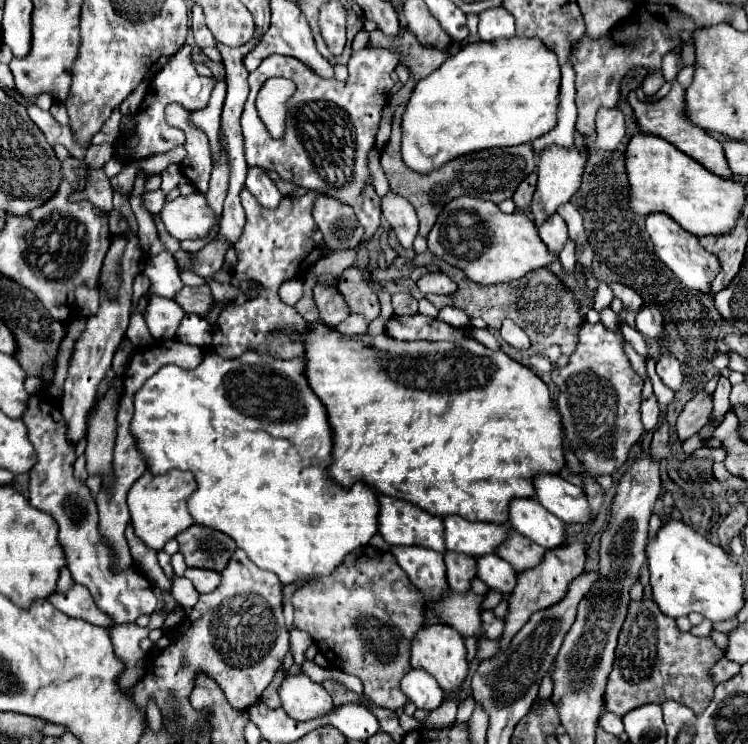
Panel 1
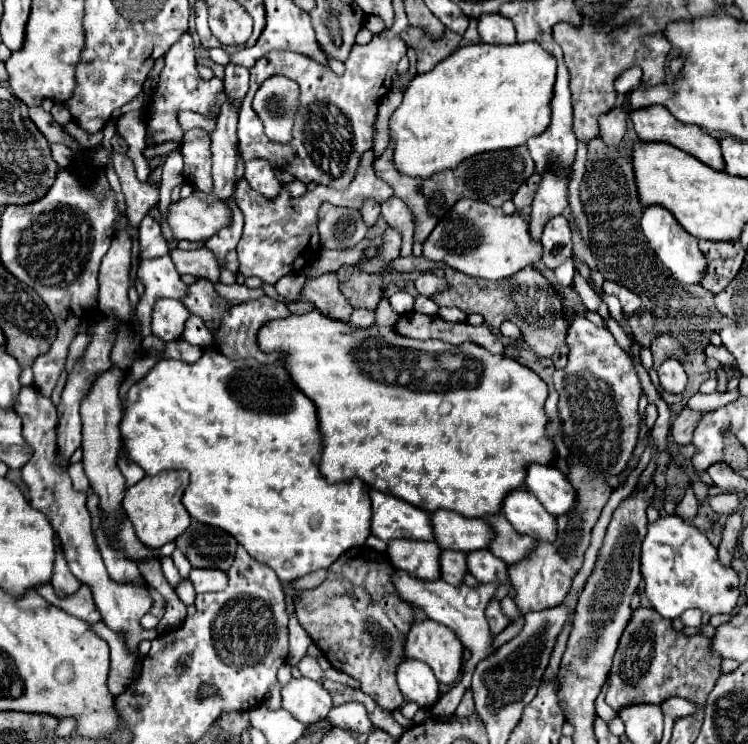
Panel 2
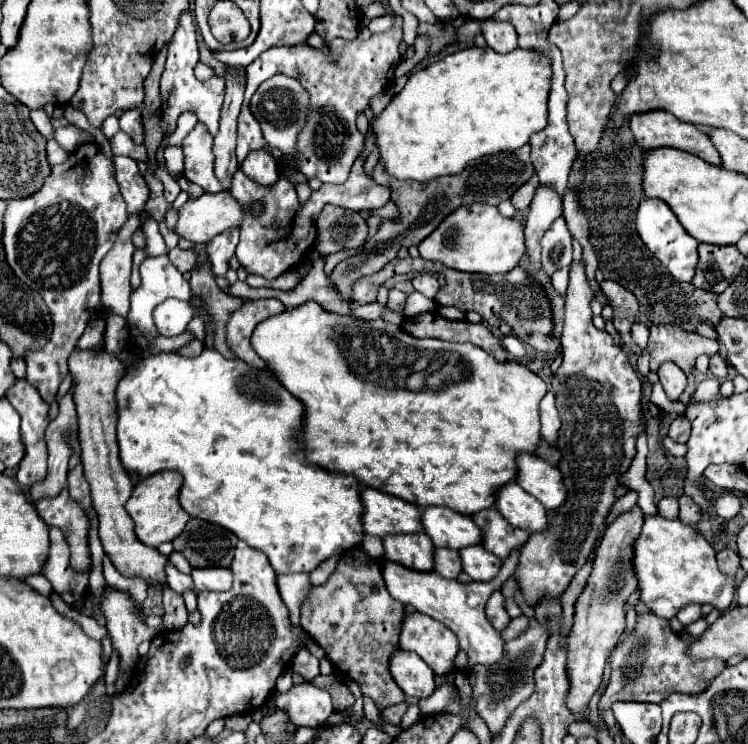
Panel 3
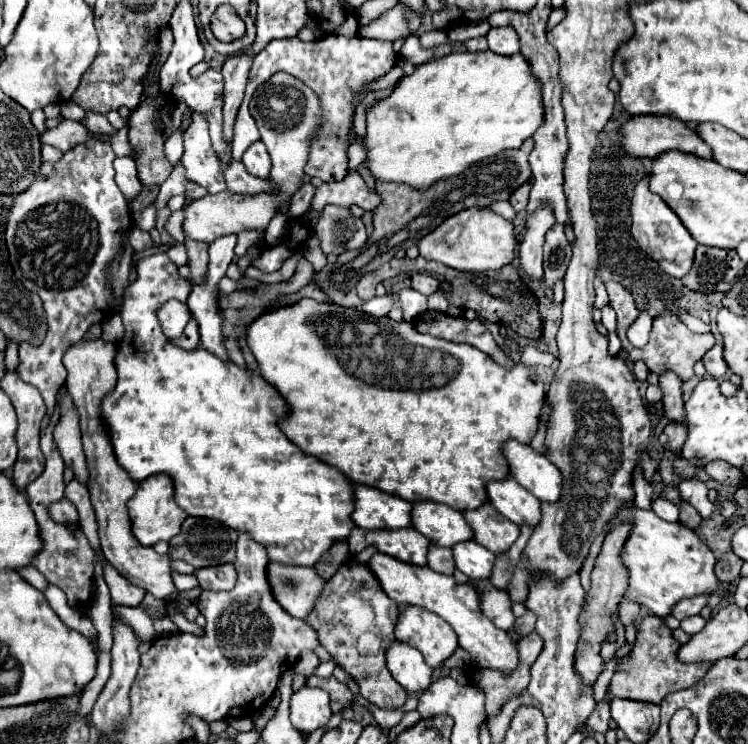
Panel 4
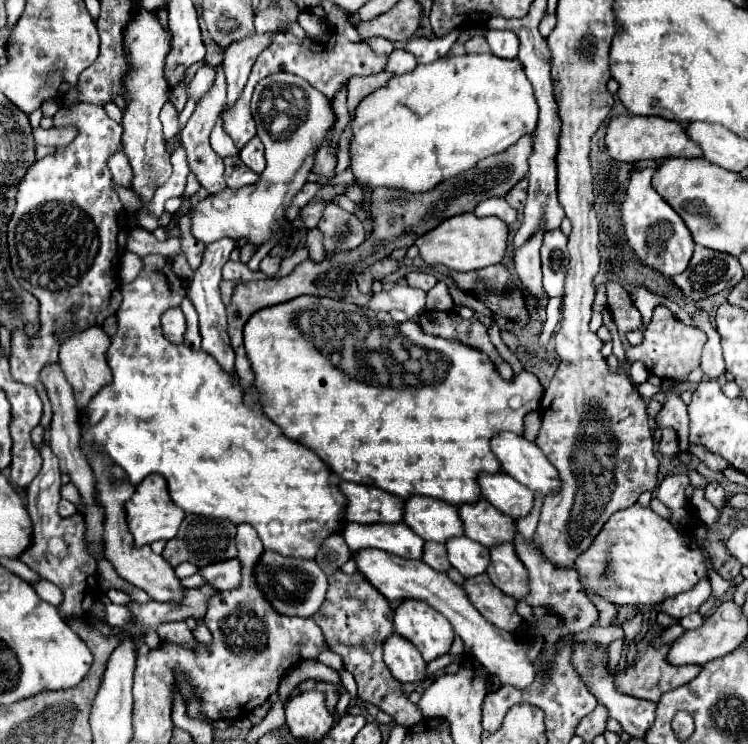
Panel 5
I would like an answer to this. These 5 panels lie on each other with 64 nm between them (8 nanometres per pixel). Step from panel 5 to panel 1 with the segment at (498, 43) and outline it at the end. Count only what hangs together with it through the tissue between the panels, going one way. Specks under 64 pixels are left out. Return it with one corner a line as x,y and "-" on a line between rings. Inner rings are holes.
494,8
480,14
478,22
480,40
492,42
498,38
512,38
514,36
514,20
504,12
504,8

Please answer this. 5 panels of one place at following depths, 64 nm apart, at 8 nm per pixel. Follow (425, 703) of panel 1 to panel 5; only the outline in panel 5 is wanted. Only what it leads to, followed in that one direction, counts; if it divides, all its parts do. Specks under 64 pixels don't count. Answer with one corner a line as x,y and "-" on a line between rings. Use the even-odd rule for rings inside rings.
396,632
384,642
384,662
398,682
420,682
426,674
426,662
416,646

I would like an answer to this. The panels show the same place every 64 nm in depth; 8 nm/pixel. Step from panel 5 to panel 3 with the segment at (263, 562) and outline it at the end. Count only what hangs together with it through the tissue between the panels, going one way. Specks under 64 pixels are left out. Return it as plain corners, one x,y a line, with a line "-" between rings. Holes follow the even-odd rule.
296,572
296,574
278,574
276,576
276,584
278,584
278,592
286,604
286,608
290,610
290,620
292,624
300,624
300,610
304,600
308,598
310,590
314,588
310,582
310,574
308,572

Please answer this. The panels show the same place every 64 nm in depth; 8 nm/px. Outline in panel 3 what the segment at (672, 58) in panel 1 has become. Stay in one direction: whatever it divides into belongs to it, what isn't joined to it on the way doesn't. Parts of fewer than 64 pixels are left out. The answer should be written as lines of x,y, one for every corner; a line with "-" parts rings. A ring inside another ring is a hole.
644,112
644,114
632,114
630,118
630,130
634,134
634,140
638,144
638,148
642,152
648,152
648,150
656,150
656,148
664,148
664,146
670,146
670,148
676,148
676,150
684,150
684,152
690,152
710,164
720,164
720,156
714,148
714,144
708,140
708,136
696,128
694,124
684,124
680,120
676,120
676,116
668,114
668,112

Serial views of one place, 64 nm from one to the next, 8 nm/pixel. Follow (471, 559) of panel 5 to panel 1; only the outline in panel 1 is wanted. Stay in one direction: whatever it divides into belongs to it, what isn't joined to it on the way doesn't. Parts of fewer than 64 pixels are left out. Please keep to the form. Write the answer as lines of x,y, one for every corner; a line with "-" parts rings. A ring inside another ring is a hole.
484,554
476,558
476,576
494,590
512,592
516,584
516,570
496,554

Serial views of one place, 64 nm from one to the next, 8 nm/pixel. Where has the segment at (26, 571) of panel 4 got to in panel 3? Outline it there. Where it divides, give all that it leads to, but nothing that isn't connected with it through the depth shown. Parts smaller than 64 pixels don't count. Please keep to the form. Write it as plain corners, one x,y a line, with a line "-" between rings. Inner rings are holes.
30,574
30,576
26,576
26,582
28,582
36,592
40,592
40,594
44,594
44,596
50,596
50,592
52,592
50,582
48,582
42,574

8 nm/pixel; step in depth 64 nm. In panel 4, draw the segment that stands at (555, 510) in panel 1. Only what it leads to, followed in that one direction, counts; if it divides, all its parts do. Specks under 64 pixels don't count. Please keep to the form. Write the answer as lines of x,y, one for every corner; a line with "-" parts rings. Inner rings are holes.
508,440
502,446
504,458
508,460
510,476
532,492
542,502
552,502
560,498
562,474
560,470
530,444

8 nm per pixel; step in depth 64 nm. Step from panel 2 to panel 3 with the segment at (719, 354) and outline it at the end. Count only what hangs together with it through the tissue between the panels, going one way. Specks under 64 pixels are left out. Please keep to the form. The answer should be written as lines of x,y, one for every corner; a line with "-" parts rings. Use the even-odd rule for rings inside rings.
652,324
650,344
650,370
656,372
664,362
674,362
684,374
694,370
694,362
700,354
714,354
720,350
714,338
706,338
684,330
680,324

